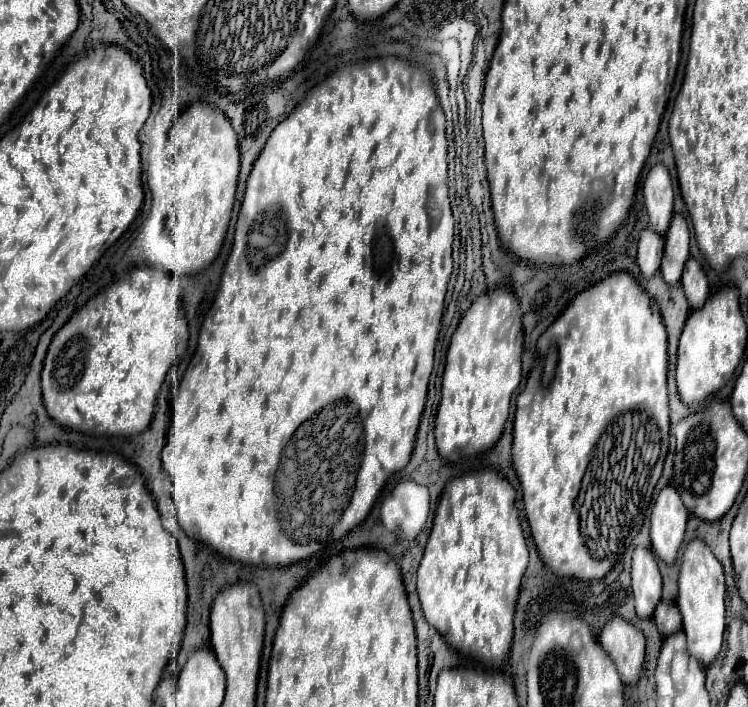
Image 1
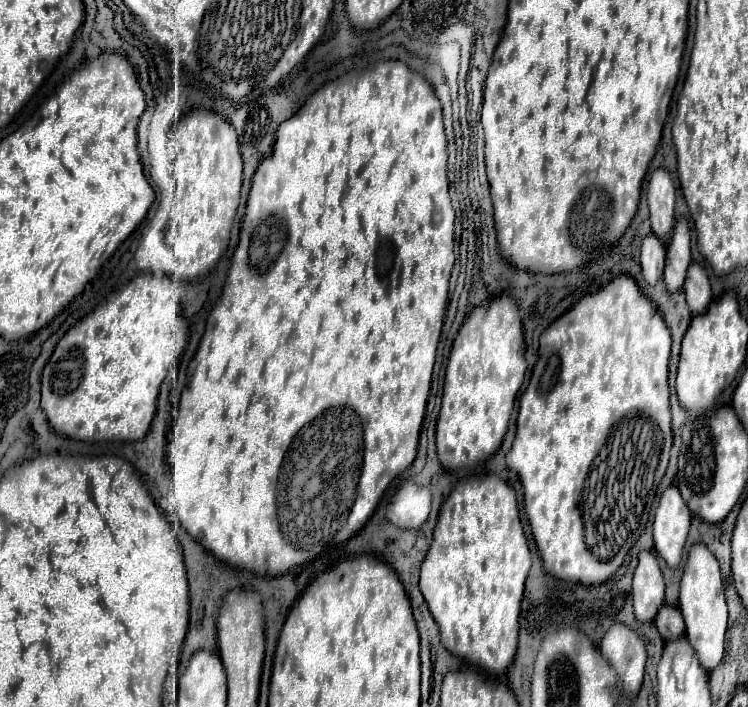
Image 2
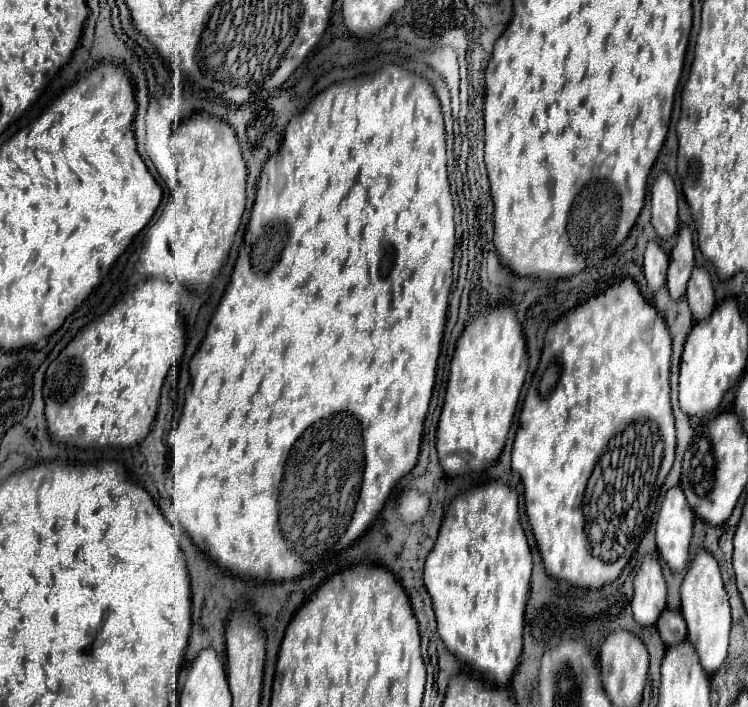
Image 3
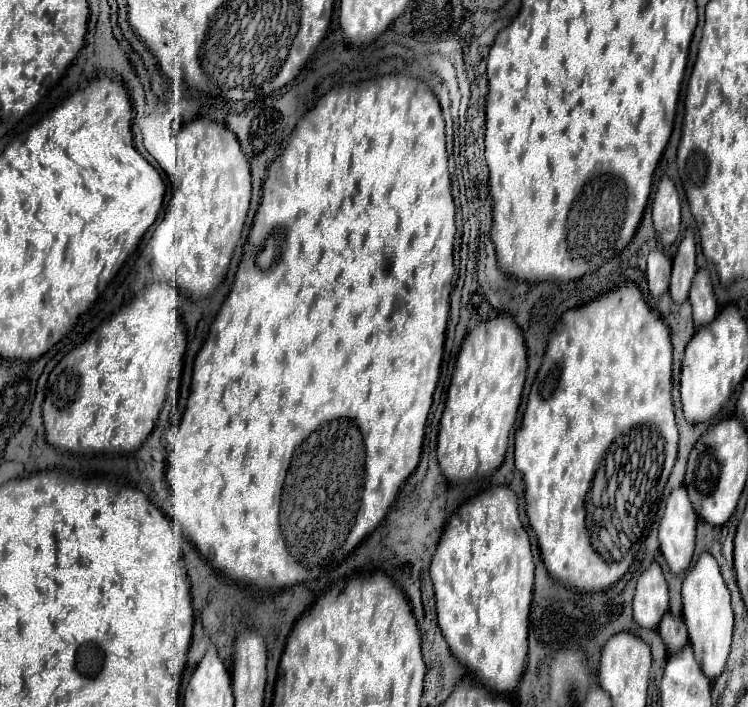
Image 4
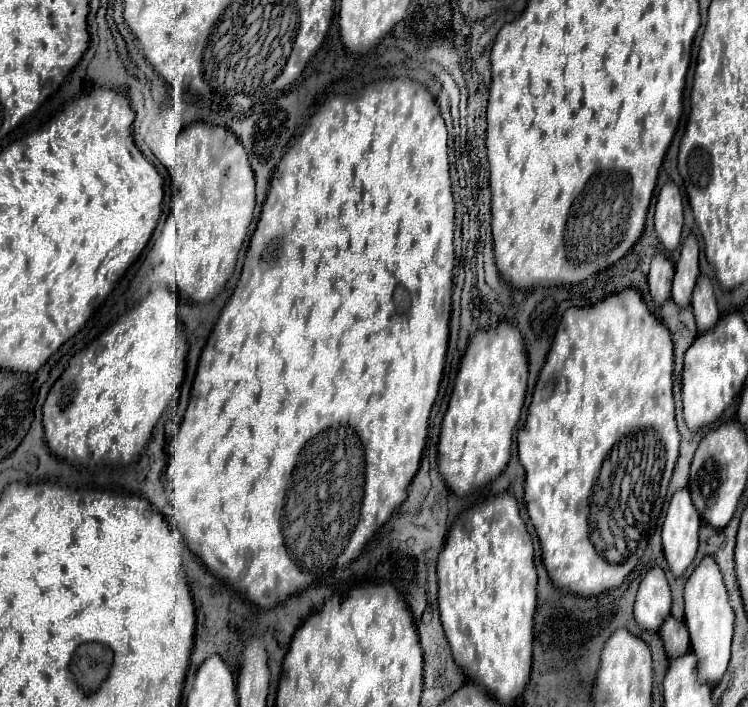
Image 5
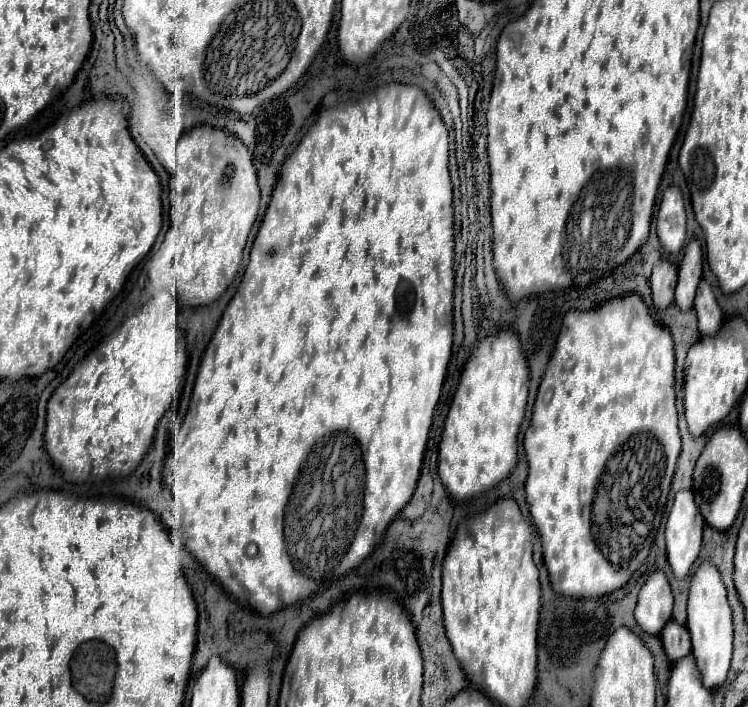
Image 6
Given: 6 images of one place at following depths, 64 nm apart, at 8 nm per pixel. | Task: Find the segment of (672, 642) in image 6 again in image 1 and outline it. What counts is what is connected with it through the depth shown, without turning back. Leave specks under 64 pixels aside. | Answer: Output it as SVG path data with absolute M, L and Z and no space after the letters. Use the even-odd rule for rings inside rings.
M660 600L656 610L654 610L654 622L660 630L662 636L674 634L676 630L682 628L682 618L680 618L680 610L674 602L664 602Z

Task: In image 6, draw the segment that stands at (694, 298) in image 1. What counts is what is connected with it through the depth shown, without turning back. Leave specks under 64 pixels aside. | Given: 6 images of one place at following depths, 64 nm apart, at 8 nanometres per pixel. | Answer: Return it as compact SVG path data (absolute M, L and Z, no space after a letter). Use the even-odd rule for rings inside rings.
M702 280L696 290L694 310L698 316L698 328L700 328L702 336L716 334L716 330L722 326L722 310L720 310L720 306L714 298L714 292L706 280Z

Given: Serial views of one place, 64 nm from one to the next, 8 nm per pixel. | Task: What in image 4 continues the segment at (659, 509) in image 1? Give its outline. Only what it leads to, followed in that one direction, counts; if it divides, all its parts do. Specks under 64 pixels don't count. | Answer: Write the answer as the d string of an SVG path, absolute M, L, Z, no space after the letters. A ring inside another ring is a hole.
M682 486L674 488L666 500L666 510L658 528L660 552L672 574L684 572L692 562L696 520L698 516L686 496L686 490Z

